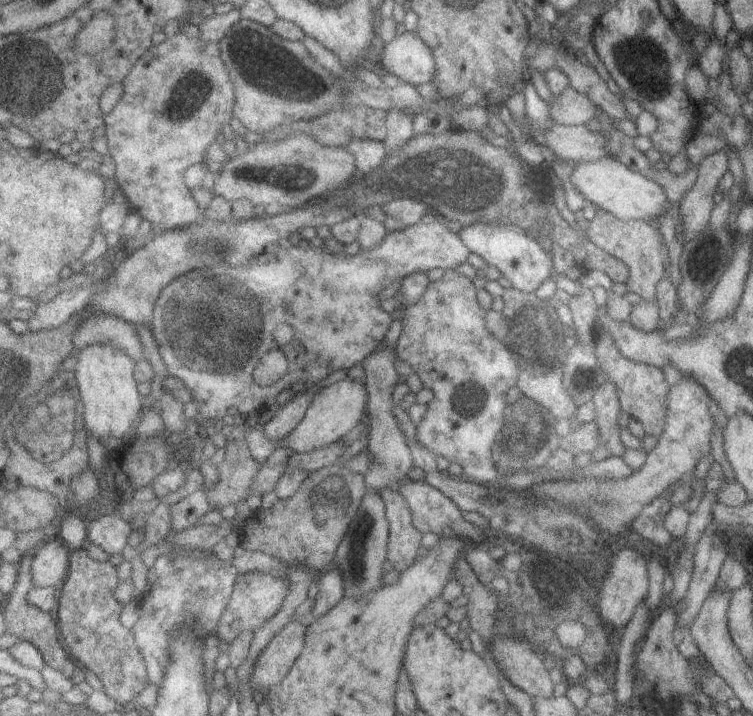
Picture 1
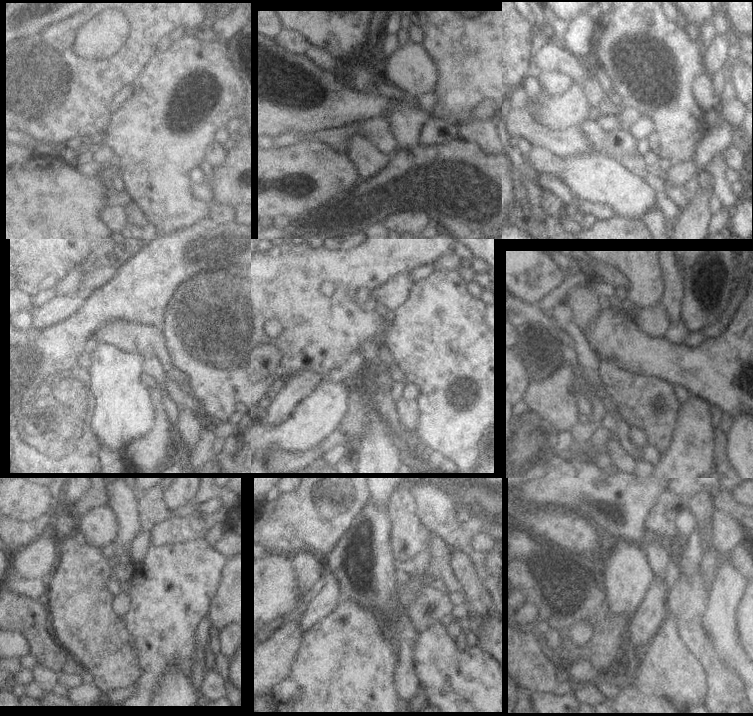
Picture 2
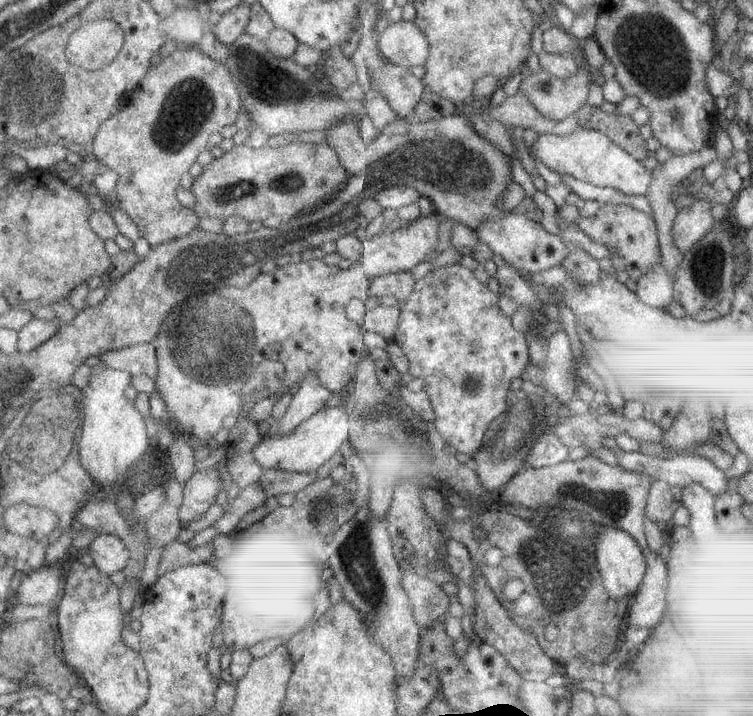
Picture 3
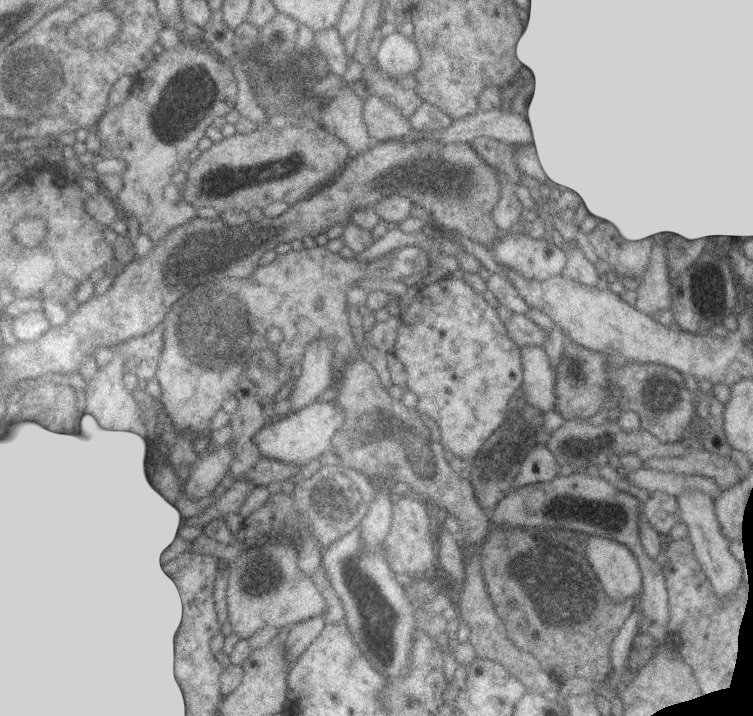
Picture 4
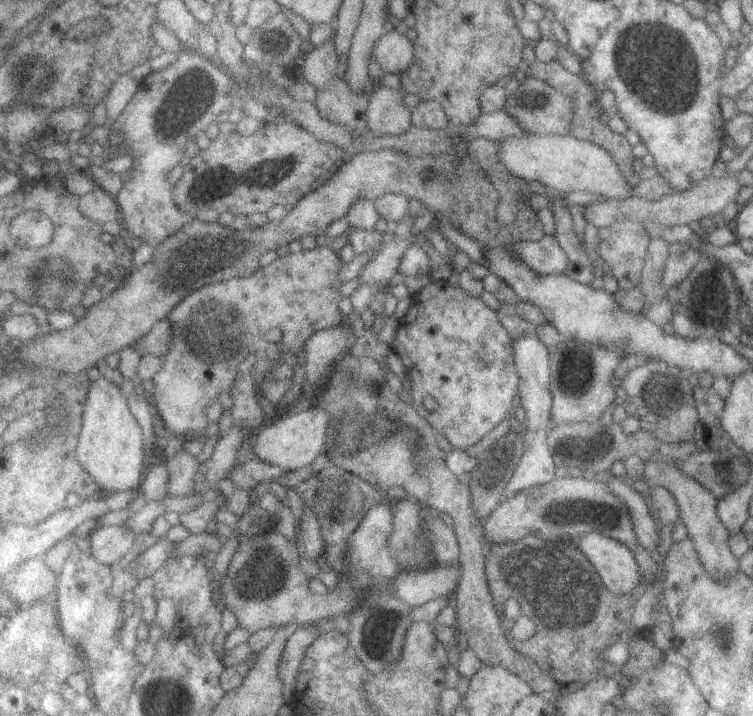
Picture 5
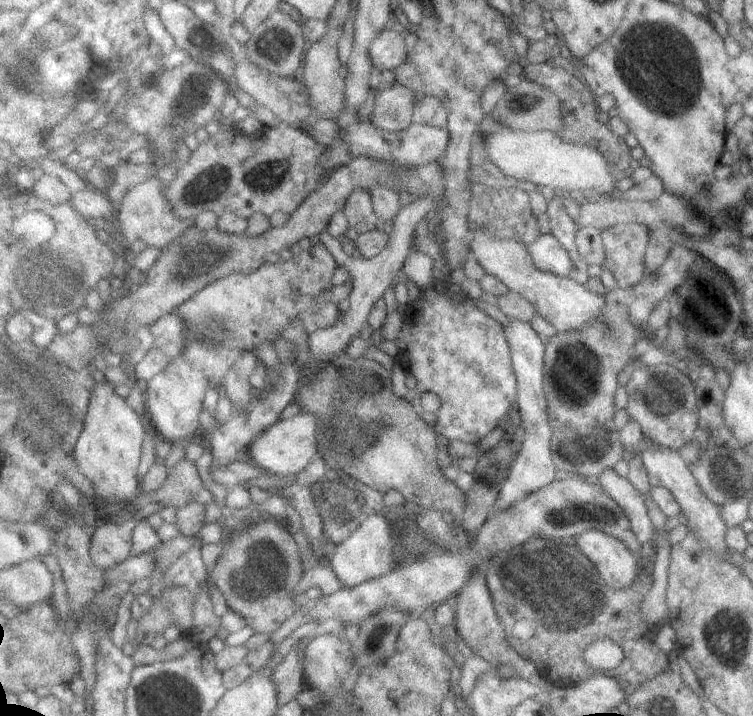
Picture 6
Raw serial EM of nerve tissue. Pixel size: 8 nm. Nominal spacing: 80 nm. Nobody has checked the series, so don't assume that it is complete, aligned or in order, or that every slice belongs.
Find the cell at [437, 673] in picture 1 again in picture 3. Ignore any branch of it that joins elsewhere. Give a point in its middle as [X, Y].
[483, 684]

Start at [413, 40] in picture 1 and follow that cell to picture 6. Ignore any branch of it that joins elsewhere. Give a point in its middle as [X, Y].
[390, 50]

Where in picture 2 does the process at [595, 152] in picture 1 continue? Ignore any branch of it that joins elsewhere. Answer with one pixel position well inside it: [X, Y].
[571, 142]

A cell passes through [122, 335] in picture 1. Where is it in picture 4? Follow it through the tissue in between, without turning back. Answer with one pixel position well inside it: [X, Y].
[150, 347]

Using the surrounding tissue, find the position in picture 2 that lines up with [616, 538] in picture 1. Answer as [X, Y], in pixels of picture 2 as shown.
[622, 534]

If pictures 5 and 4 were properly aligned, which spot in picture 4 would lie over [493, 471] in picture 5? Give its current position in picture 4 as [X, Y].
[493, 471]

